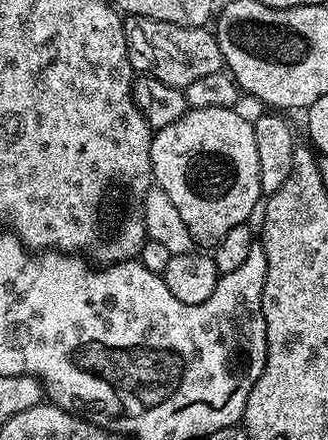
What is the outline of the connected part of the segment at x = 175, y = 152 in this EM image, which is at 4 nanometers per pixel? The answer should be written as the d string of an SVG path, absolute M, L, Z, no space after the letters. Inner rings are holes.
M229 107L187 109L173 124L154 131L151 140L151 177L154 185L173 200L185 228L200 247L214 248L233 228L244 225L247 217L261 202L261 172L257 165L257 140L253 136L253 122Z

